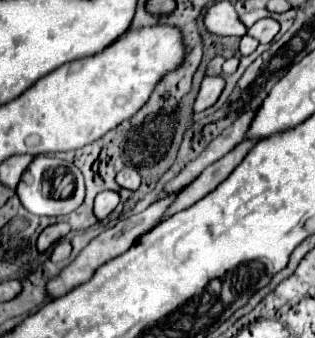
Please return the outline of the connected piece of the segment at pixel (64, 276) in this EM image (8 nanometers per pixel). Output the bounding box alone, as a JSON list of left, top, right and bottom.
[48,192,178,298]

